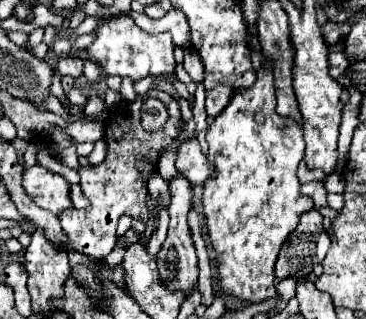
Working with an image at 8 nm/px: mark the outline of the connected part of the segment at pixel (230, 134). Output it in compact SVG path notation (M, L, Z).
M264 57L262 67L256 71L256 83L252 87L234 91L226 109L208 127L206 141L208 159L216 167L216 175L212 175L204 183L202 213L210 243L218 253L216 277L220 279L222 289L230 295L242 297L252 303L264 301L276 295L274 263L282 243L296 229L300 215L312 209L312 199L300 193L300 181L296 175L296 169L304 159L302 125L292 117L282 117L274 111L274 73L270 57Z

